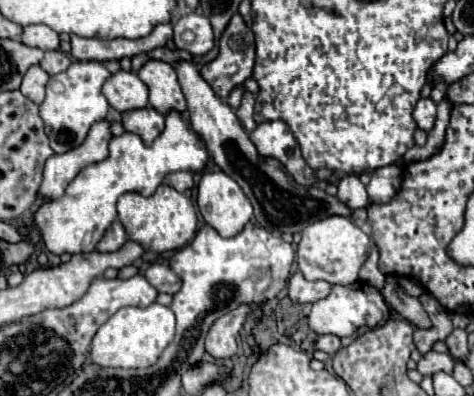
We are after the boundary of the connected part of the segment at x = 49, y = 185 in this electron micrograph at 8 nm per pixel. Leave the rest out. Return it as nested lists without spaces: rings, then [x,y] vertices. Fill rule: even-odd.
[[[102,120],[96,122],[84,144],[76,146],[70,152],[64,154],[54,154],[46,160],[44,172],[42,172],[42,182],[38,188],[38,196],[42,200],[54,200],[60,198],[66,190],[66,186],[78,176],[82,168],[88,164],[100,162],[108,156],[108,142],[110,142],[110,122]]]

